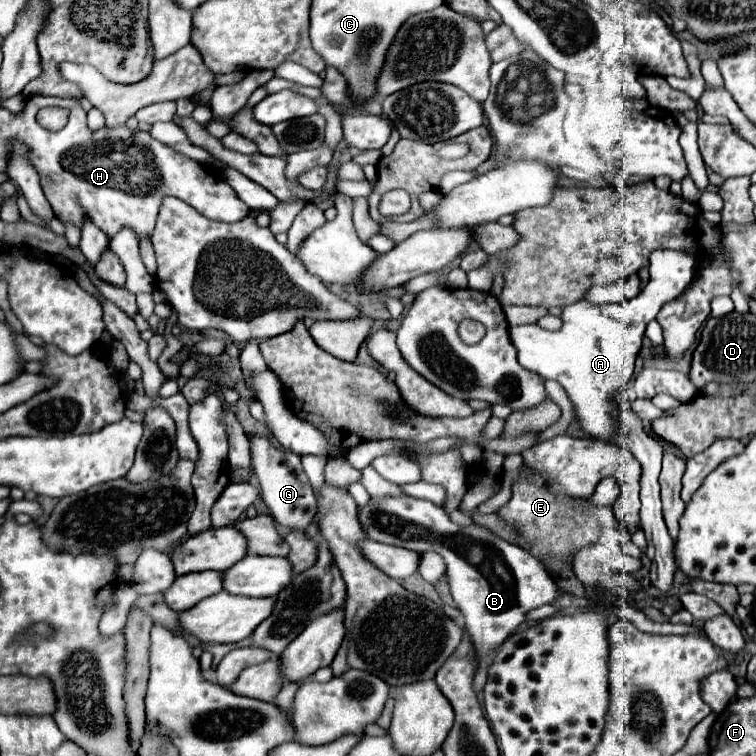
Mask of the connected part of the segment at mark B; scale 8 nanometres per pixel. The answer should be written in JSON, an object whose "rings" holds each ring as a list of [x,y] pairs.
{"rings":[[[409,495],[371,497],[365,507],[359,507],[359,523],[373,541],[411,551],[435,551],[445,559],[451,595],[465,617],[465,627],[479,659],[501,645],[527,619],[531,609],[549,605],[567,593],[555,585],[531,553],[497,537],[485,525],[461,527],[453,523],[441,507],[427,499]]]}

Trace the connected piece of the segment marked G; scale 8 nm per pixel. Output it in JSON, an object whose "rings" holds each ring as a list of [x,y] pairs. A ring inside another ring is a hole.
{"rings":[[[253,435],[253,437],[249,437],[249,443],[251,443],[251,467],[261,483],[263,501],[271,509],[273,519],[279,525],[289,527],[291,531],[295,531],[295,529],[305,531],[307,525],[313,521],[317,501],[313,495],[311,483],[301,467],[301,459],[295,453],[285,451],[283,447],[275,445],[271,441],[271,437],[267,437],[267,435]]]}

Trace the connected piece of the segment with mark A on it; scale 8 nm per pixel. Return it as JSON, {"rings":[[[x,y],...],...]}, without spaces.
{"rings":[[[653,251],[649,257],[651,279],[641,295],[629,303],[591,305],[587,301],[577,301],[573,305],[565,305],[561,311],[563,327],[557,333],[545,331],[539,325],[511,327],[509,335],[517,347],[521,367],[561,383],[575,405],[581,427],[589,435],[609,441],[607,437],[615,435],[619,415],[615,395],[621,385],[633,379],[635,359],[643,345],[643,333],[659,309],[673,301],[685,285],[691,283],[695,263],[697,259],[693,259],[691,251]]]}

